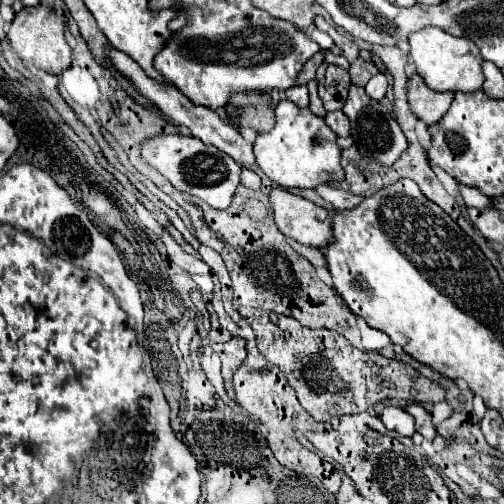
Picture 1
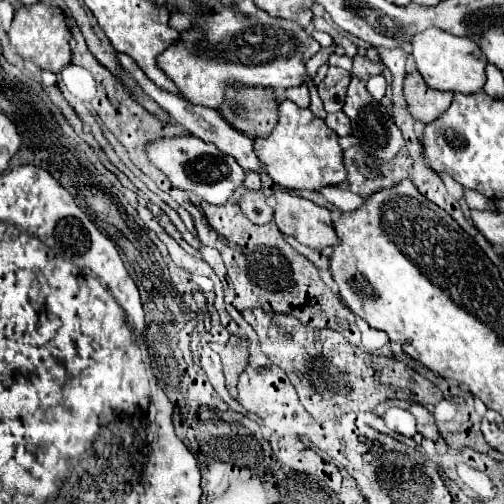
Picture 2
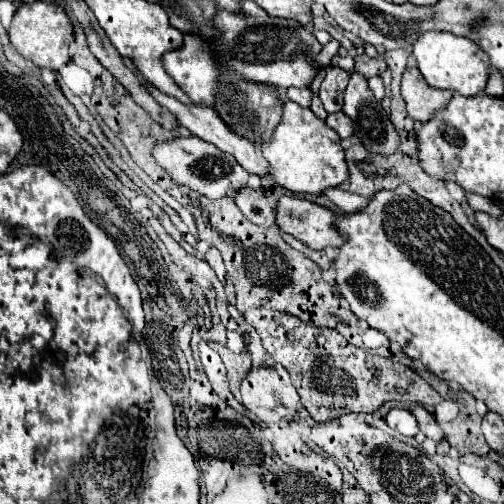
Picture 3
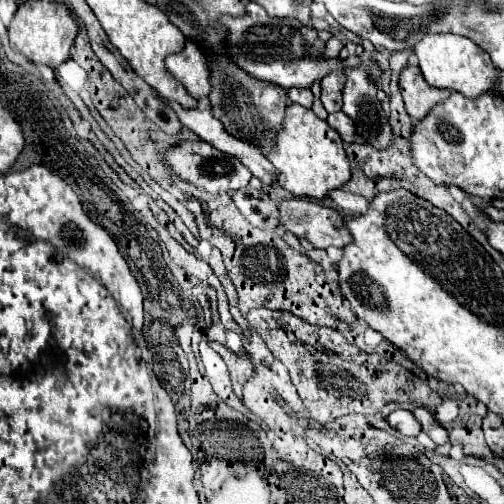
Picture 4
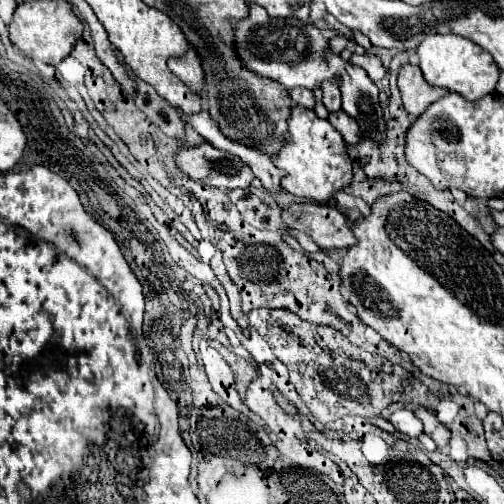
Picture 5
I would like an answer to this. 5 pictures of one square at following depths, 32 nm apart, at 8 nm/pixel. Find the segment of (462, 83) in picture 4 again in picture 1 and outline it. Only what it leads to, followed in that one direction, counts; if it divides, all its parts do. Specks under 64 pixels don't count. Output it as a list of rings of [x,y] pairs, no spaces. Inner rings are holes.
[[[428,26],[410,36],[410,56],[418,68],[418,74],[424,78],[426,86],[432,90],[452,90],[452,92],[476,92],[484,84],[482,74],[482,54],[478,46],[468,38],[456,38],[440,28]]]

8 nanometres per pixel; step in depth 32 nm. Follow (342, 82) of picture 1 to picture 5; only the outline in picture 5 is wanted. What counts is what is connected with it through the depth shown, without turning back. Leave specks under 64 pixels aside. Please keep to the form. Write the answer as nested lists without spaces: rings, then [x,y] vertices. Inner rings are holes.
[[[328,80],[328,84],[322,84],[322,92],[324,92],[324,106],[330,110],[330,112],[338,112],[342,106],[340,106],[340,90],[336,88],[336,82],[334,80]]]

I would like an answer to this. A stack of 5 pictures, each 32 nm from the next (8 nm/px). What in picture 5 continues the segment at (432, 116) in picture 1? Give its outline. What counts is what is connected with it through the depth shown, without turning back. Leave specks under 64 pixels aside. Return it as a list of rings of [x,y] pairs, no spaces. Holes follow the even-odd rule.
[[[404,64],[398,72],[398,88],[402,94],[402,104],[408,114],[420,116],[428,104],[436,102],[440,96],[446,96],[448,90],[440,86],[432,86],[424,80],[418,66]]]

